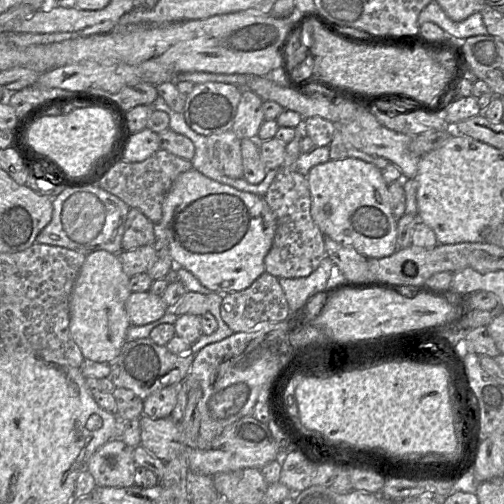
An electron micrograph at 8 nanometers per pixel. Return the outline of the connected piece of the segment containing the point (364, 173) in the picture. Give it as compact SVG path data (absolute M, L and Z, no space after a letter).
M357 158L330 159L312 167L307 180L311 194L310 214L324 236L355 249L366 258L383 258L397 251L397 220L391 211L389 184L383 179L381 169Z

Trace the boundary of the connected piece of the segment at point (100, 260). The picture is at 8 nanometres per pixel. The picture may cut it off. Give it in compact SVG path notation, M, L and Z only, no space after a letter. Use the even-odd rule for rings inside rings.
M98 250L87 254L73 284L69 301L70 334L85 359L111 363L121 352L127 329L131 325L125 310L125 302L132 292L129 279L117 253Z

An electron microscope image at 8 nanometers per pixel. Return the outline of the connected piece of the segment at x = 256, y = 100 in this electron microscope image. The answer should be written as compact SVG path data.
M242 89L232 131L242 140L256 139L258 131L265 121L262 110L263 100L254 92Z

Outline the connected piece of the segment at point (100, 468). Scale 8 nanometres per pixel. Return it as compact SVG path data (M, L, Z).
M113 438L93 453L87 470L93 475L97 487L133 486L136 471L133 448L120 438Z

